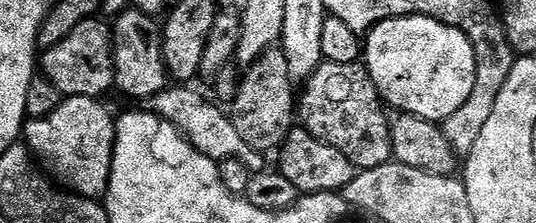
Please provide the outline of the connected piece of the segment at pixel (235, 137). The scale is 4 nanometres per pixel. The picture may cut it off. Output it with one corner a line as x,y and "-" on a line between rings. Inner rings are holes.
169,86
163,88
157,96
150,101
151,111
155,112
161,120
170,122
180,131
187,143
191,144
195,152
202,153
206,158
215,160
240,160
248,167
249,173
265,171
265,153
246,146
246,141
234,130
229,113
224,112
216,104
211,104
204,96
199,96
192,86

